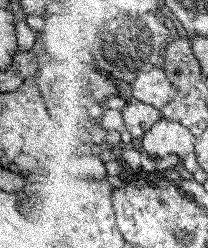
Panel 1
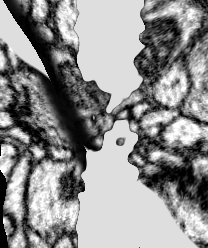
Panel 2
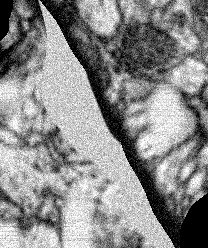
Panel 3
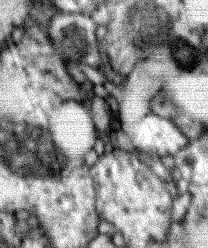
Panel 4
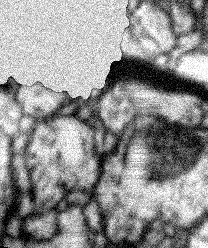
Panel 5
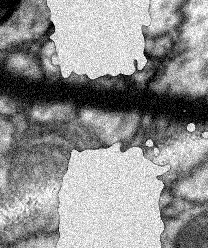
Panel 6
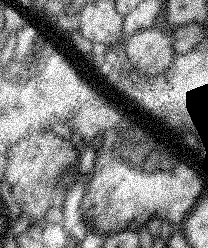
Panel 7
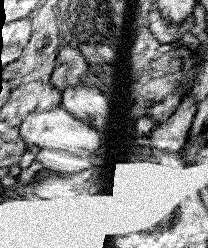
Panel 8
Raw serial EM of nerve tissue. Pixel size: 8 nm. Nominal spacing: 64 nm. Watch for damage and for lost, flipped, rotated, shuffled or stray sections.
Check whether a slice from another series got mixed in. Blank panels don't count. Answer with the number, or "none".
6

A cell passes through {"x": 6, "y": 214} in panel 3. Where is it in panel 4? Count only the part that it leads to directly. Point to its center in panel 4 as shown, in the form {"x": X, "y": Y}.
{"x": 4, "y": 221}

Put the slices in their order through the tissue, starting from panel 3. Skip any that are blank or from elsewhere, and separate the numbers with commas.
3, 2, 1, 8, 4, 5, 7

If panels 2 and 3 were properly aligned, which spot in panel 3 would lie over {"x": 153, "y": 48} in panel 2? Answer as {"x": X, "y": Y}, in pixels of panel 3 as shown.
{"x": 157, "y": 47}

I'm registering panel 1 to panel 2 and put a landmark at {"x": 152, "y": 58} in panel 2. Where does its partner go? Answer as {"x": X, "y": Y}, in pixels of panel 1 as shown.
{"x": 136, "y": 55}

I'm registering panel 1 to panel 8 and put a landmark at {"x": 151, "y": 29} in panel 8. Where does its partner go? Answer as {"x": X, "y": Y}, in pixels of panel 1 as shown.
{"x": 26, "y": 81}

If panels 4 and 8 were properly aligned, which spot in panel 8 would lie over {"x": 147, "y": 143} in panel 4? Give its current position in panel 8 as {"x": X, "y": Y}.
{"x": 82, "y": 152}

